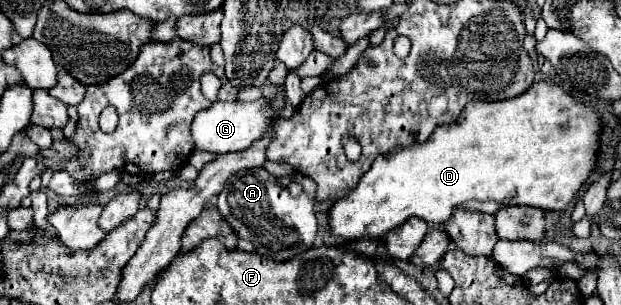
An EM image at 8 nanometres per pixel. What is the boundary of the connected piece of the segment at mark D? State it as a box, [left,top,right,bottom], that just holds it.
[329,81,601,241]

